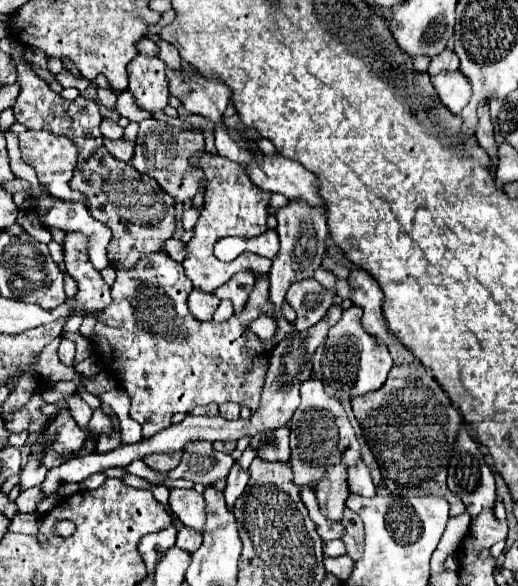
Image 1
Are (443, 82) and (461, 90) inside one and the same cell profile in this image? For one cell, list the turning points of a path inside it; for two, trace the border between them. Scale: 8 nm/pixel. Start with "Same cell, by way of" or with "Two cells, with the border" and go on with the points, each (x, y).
Same cell, by way of (453, 82)

